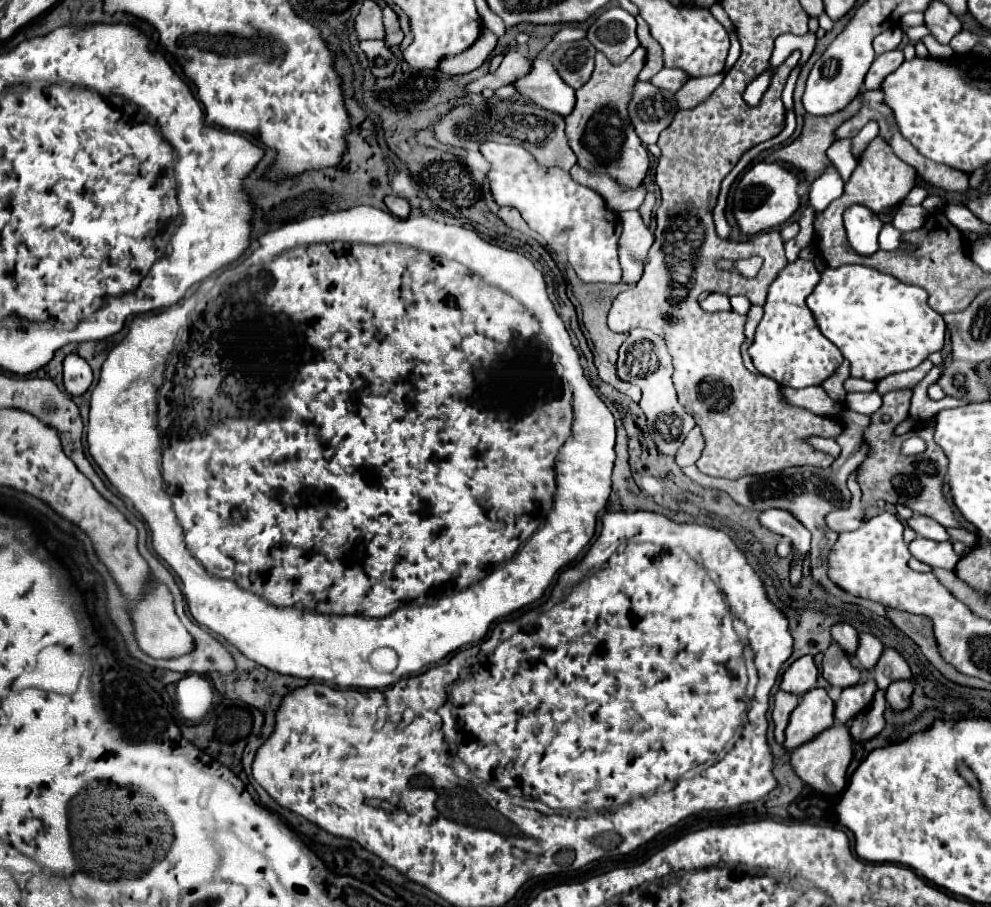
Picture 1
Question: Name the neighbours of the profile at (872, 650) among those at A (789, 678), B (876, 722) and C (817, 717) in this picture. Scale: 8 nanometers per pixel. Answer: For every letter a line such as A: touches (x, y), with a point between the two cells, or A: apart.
A: apart
B: apart
C: apart

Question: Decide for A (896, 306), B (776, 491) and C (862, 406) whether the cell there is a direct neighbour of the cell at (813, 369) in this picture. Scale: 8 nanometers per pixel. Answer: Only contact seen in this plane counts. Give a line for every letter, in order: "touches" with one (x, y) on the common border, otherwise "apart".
A: touches (816, 322)
B: touches (800, 388)
C: apart

